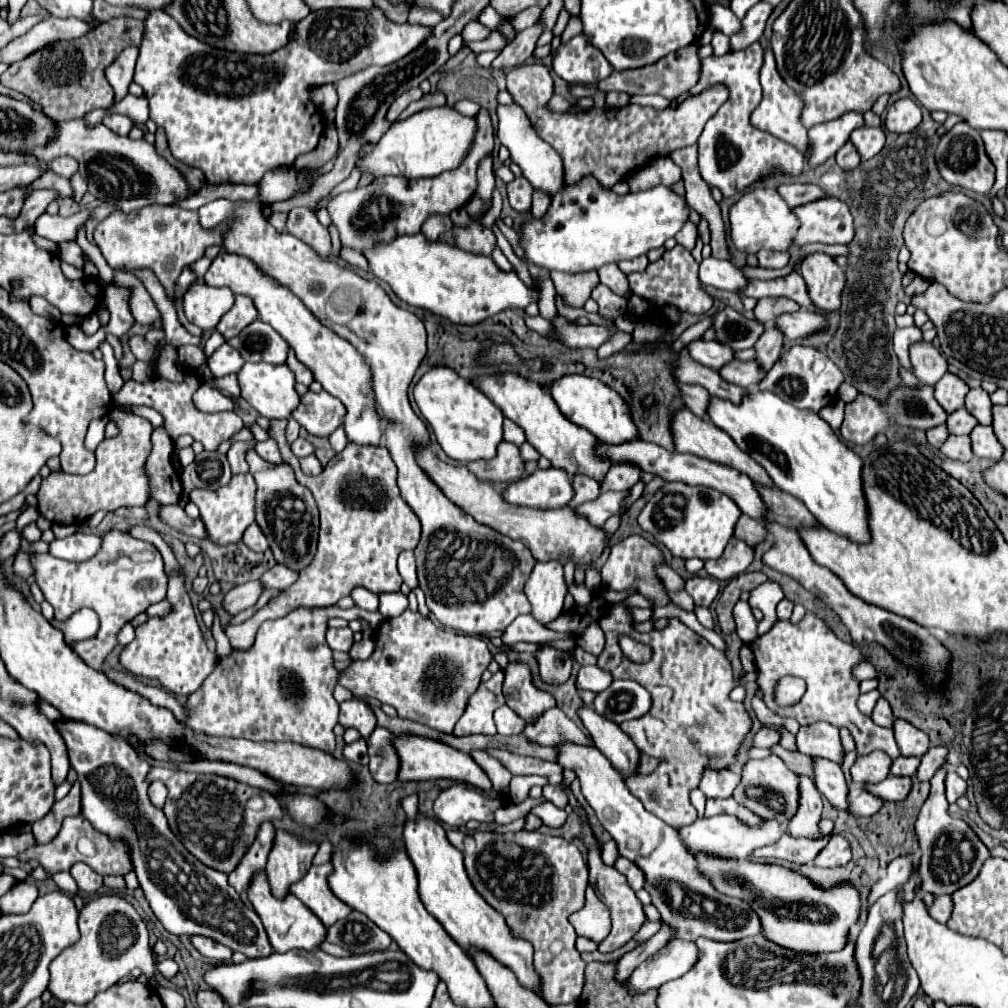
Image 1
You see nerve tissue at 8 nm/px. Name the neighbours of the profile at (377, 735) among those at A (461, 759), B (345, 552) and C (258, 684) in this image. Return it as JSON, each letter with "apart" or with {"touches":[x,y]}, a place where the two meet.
{"A":{"touches":[398,755]},"B":"apart","C":"apart"}

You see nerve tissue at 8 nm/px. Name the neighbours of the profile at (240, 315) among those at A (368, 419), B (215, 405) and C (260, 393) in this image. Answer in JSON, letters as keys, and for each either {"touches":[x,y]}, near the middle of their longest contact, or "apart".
{"A":{"touches":[251,300]},"B":"apart","C":"apart"}

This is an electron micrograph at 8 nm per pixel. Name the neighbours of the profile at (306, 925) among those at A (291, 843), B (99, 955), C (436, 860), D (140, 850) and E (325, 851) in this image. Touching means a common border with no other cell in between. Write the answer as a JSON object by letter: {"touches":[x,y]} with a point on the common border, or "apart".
{"A":{"touches":[270,889]},"B":"apart","C":"apart","D":{"touches":[264,928]},"E":"apart"}

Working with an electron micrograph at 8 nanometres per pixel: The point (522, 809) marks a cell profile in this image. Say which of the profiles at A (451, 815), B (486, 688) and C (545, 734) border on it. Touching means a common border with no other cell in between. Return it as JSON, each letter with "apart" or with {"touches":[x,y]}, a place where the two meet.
{"A":{"touches":[494,810]},"B":"apart","C":"apart"}

